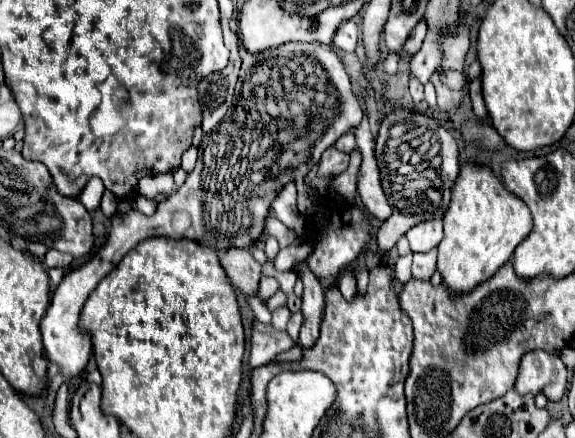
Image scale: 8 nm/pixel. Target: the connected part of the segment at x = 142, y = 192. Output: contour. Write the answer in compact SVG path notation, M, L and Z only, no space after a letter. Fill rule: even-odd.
M157 174L143 177L139 180L137 189L134 191L134 196L155 198L157 195L165 194L170 195L173 186L172 177L169 174Z

